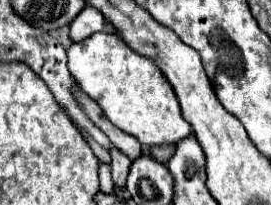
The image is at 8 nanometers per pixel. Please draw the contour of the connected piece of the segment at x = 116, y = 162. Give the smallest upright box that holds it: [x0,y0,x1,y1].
[111,149,131,189]

